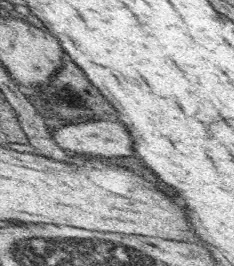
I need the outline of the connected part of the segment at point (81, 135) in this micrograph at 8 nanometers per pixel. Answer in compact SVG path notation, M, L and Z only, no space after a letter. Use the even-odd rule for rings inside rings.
M88 120L70 123L54 133L53 140L68 152L118 158L132 154L132 140L128 130L120 122L109 120Z

